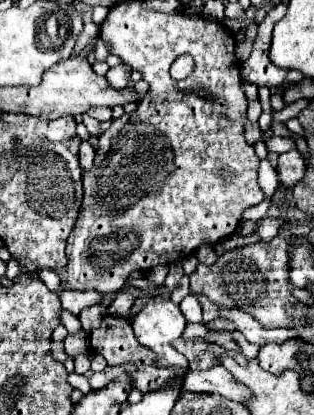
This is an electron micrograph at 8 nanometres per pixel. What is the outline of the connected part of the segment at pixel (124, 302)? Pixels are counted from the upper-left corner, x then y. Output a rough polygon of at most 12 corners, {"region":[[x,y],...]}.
{"region":[[118,293],[108,311],[130,319],[134,297]]}

